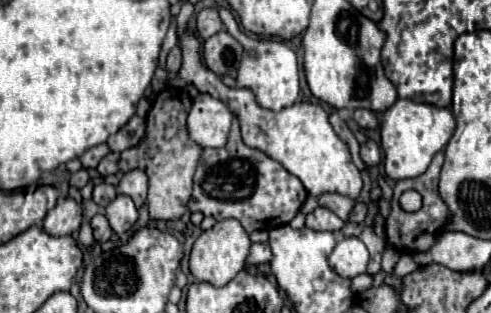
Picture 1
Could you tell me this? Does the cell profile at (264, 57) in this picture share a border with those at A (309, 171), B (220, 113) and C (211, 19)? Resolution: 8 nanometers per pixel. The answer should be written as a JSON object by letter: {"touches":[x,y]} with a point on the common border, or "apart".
{"A":{"touches":[265,107]},"B":"apart","C":{"touches":[219,16]}}

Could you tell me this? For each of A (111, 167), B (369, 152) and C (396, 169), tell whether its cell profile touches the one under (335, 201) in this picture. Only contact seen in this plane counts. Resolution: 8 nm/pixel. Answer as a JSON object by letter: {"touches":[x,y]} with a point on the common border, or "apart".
{"A":"apart","B":"apart","C":"apart"}

